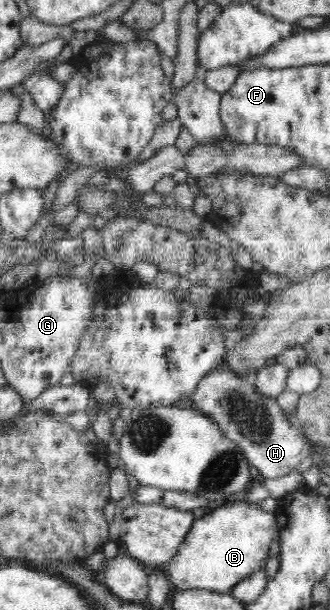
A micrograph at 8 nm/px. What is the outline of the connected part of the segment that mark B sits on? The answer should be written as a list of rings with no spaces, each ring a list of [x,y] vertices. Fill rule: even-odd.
[[[241,501],[218,506],[222,508],[208,510],[193,522],[178,552],[166,563],[166,573],[178,591],[206,589],[228,593],[236,583],[265,566],[272,538],[277,532],[276,515]]]

